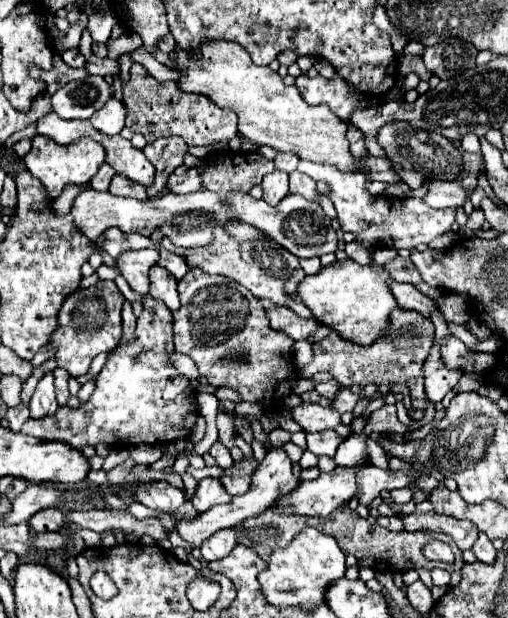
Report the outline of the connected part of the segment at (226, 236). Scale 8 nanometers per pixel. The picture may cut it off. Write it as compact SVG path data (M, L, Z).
M232 218L232 222L228 222L226 228L218 226L208 246L186 250L184 256L190 270L198 268L198 270L204 270L206 274L220 274L220 276L232 278L244 288L248 288L256 298L270 300L274 304L286 304L288 296L284 292L284 282L300 266L294 254L290 254L282 246L276 246L272 238L268 238L266 234L260 234L260 230L256 230L254 226L236 222L236 218Z

